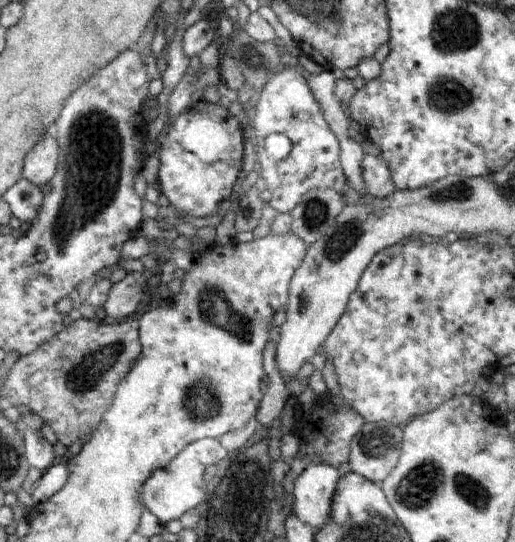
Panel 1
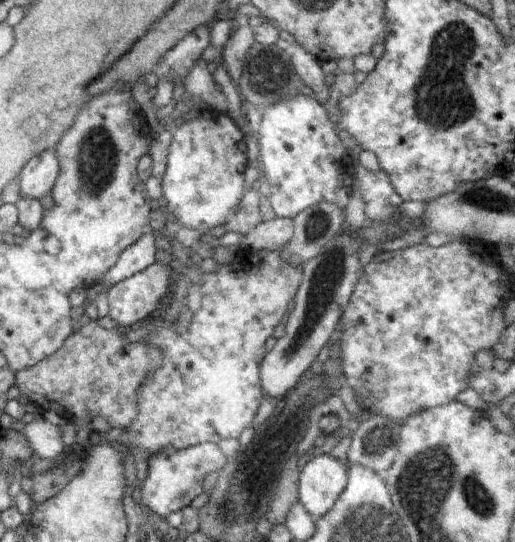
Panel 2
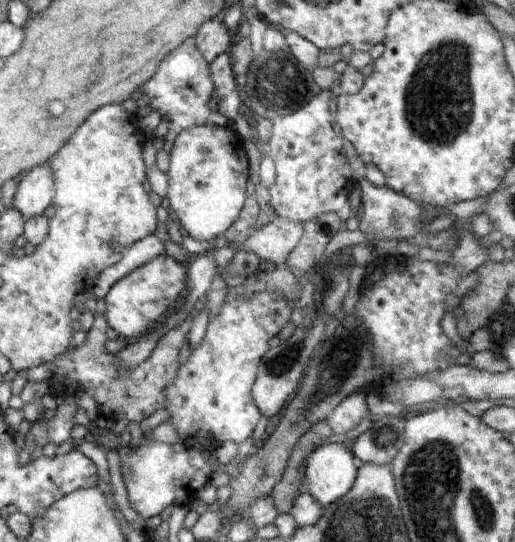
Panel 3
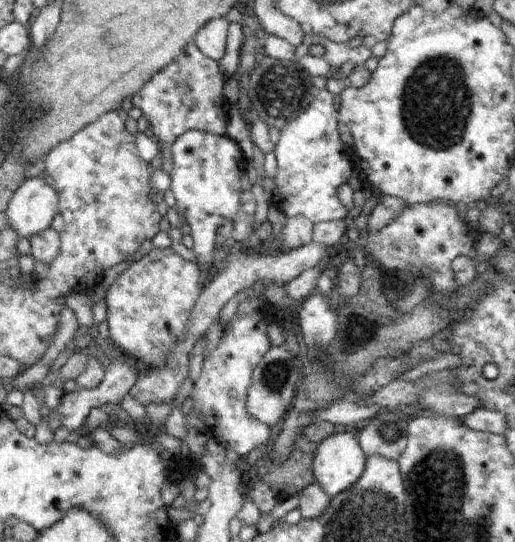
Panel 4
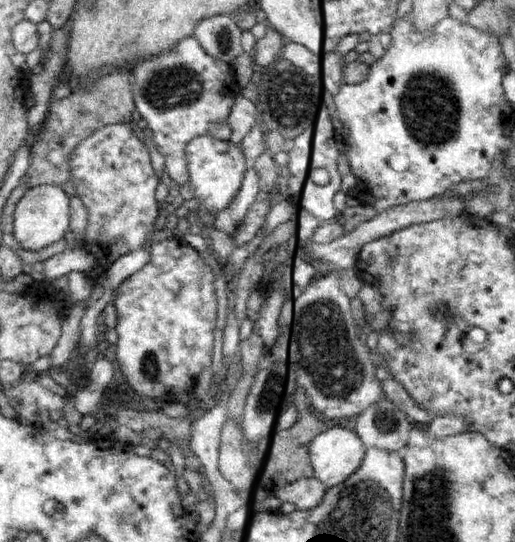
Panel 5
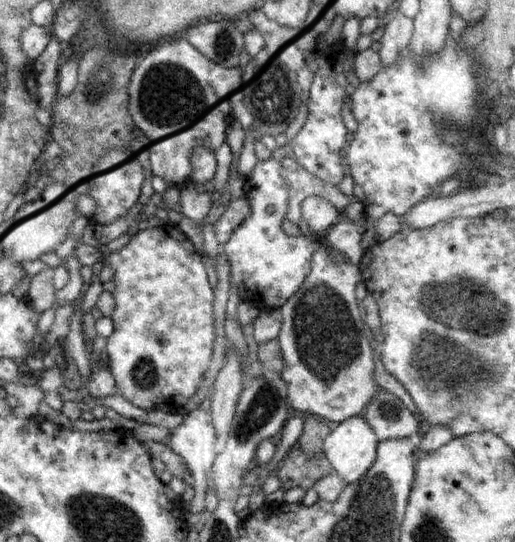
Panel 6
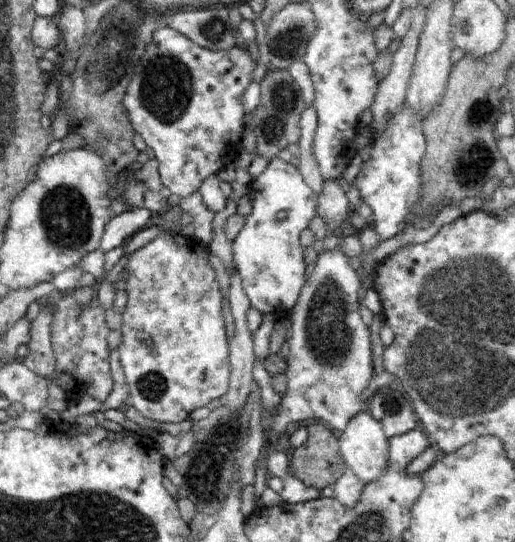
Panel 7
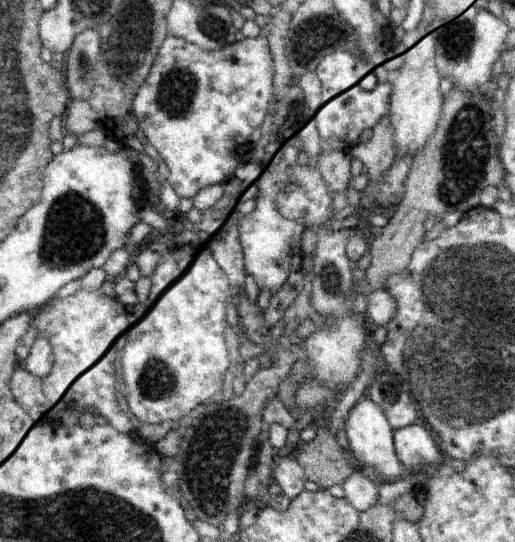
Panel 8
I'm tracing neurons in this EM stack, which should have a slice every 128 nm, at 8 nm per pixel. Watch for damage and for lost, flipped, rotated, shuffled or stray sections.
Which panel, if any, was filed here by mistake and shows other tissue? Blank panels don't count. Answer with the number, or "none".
none

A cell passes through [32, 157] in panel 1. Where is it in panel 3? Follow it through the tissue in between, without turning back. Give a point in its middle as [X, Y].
[35, 192]

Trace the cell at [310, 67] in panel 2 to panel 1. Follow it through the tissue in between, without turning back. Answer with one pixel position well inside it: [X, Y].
[321, 292]

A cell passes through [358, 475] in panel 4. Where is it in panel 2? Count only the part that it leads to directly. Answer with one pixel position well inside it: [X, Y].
[324, 478]

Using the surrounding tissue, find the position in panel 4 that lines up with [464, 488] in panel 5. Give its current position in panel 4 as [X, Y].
[470, 489]

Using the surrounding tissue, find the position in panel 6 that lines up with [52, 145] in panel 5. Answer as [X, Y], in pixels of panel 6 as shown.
[51, 152]

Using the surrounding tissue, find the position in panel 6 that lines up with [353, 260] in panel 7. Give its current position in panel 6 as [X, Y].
[350, 256]

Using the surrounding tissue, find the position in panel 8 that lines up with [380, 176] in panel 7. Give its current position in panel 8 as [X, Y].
[377, 173]

